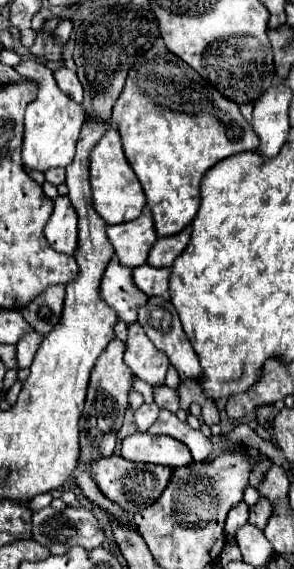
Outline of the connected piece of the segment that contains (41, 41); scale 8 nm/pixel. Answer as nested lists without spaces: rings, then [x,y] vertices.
[[[51,19],[45,27],[45,31],[37,33],[37,39],[35,39],[35,45],[29,49],[35,57],[43,57],[43,59],[49,59],[49,61],[61,61],[63,59],[63,49],[53,45],[51,41],[51,31],[57,27],[59,19]]]

